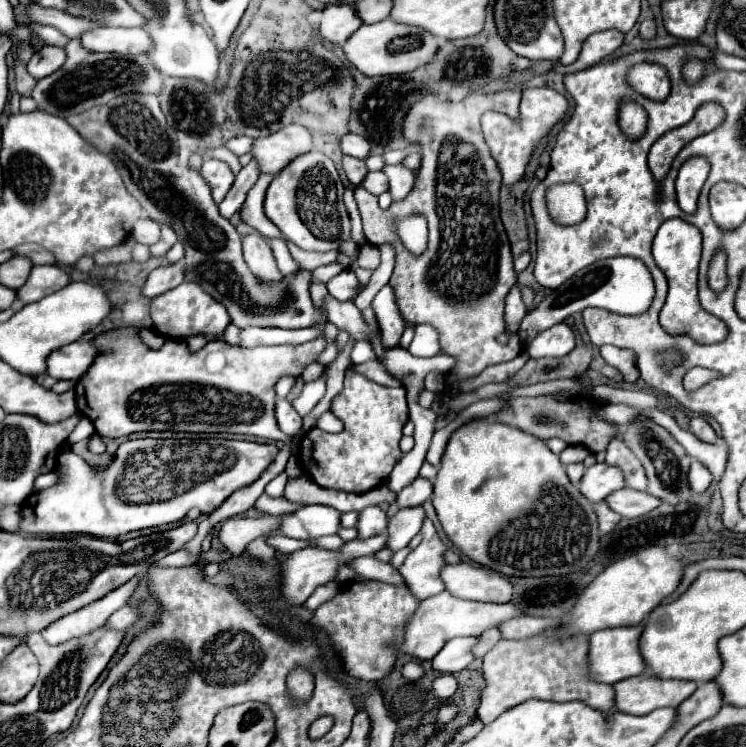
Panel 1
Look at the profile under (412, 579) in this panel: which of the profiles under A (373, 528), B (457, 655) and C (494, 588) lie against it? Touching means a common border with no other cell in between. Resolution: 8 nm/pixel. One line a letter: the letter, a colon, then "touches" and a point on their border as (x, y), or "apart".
A: apart
B: apart
C: touches (440, 576)

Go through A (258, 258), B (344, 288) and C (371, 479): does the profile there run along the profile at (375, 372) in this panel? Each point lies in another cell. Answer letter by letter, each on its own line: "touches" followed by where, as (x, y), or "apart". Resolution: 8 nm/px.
A: apart
B: apart
C: touches (372, 379)

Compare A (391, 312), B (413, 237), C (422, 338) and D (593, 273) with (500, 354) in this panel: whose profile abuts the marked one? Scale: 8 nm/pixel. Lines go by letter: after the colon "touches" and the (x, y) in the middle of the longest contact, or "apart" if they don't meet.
A: touches (397, 304)
B: touches (399, 236)
C: touches (435, 329)
D: touches (520, 338)

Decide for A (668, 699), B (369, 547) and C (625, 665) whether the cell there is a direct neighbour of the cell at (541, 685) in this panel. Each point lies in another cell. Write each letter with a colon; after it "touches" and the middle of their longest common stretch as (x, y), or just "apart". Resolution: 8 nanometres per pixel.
A: touches (614, 698)
B: apart
C: touches (588, 666)

